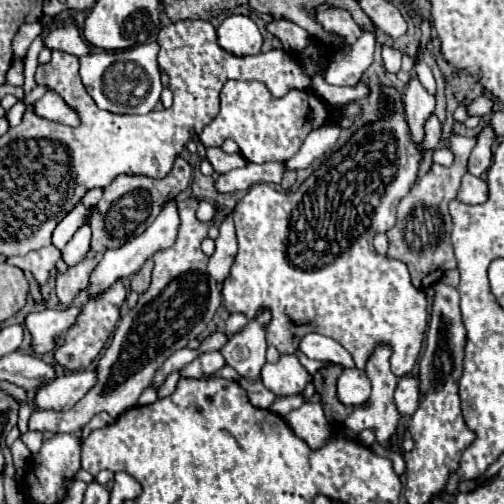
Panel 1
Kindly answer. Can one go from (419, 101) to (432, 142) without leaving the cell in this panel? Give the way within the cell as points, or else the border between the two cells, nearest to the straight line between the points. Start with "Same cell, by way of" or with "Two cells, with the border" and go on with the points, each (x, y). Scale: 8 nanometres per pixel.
Two cells, with the border (423, 151), (422, 146), (425, 138), (424, 126), (425, 123), (427, 123), (428, 118), (431, 118), (431, 115), (433, 114)

